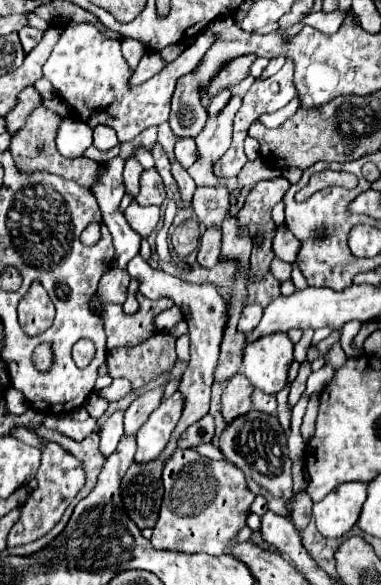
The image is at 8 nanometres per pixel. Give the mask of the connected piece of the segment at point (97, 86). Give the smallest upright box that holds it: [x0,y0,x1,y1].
[43,23,217,143]

